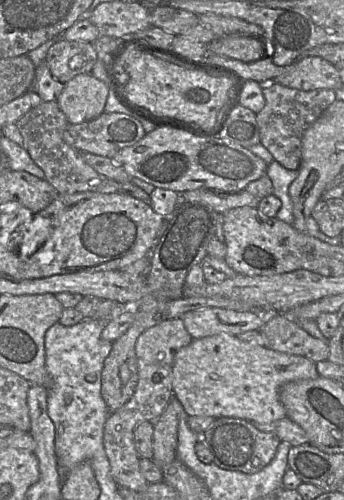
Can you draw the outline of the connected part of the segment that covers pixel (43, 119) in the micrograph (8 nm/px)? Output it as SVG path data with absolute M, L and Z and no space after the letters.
M50 101L50 102L41 102L38 106L32 108L30 111L28 111L24 116L22 116L18 122L16 123L17 128L19 129L22 137L23 137L23 147L30 155L31 159L43 170L45 174L45 180L50 183L59 194L74 194L74 193L81 193L81 192L98 192L103 194L110 194L110 193L118 193L120 190L120 184L112 179L107 178L106 176L98 173L95 171L91 166L89 166L83 159L82 153L88 153L88 152L81 152L72 146L68 145L64 141L64 131L69 127L69 122L66 119L64 113L60 109L60 106L57 101Z

